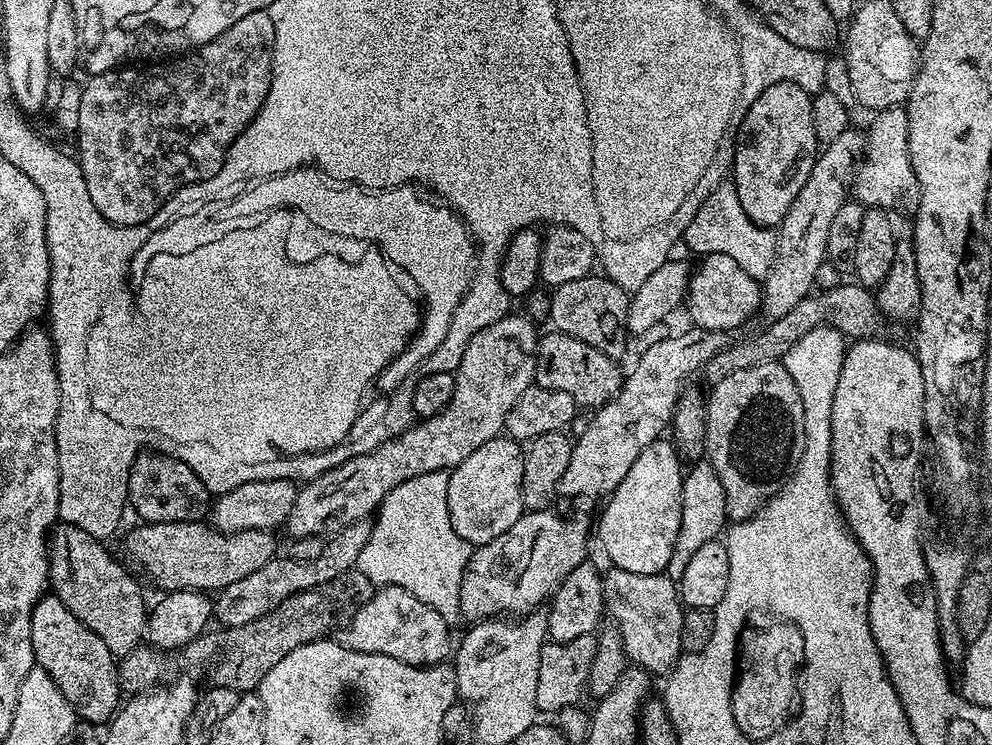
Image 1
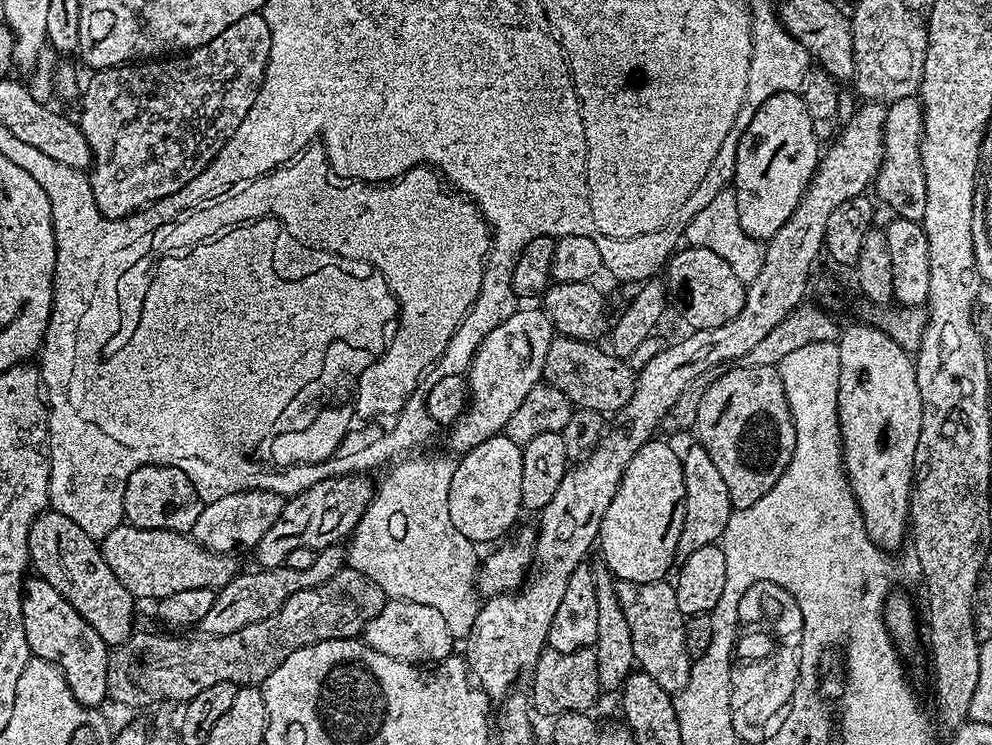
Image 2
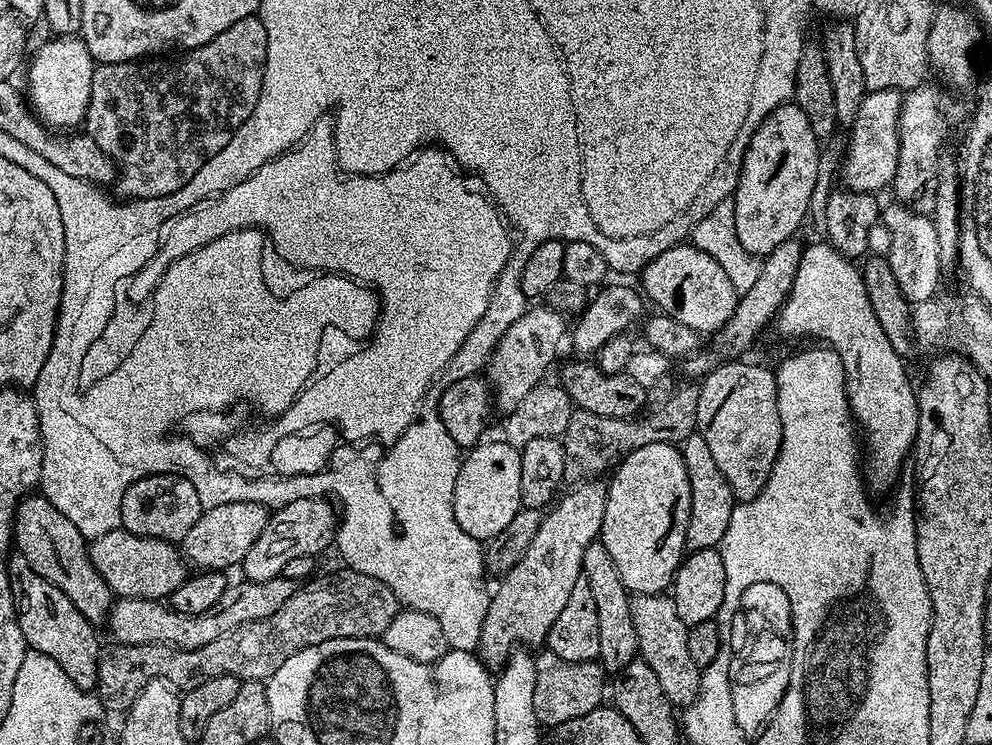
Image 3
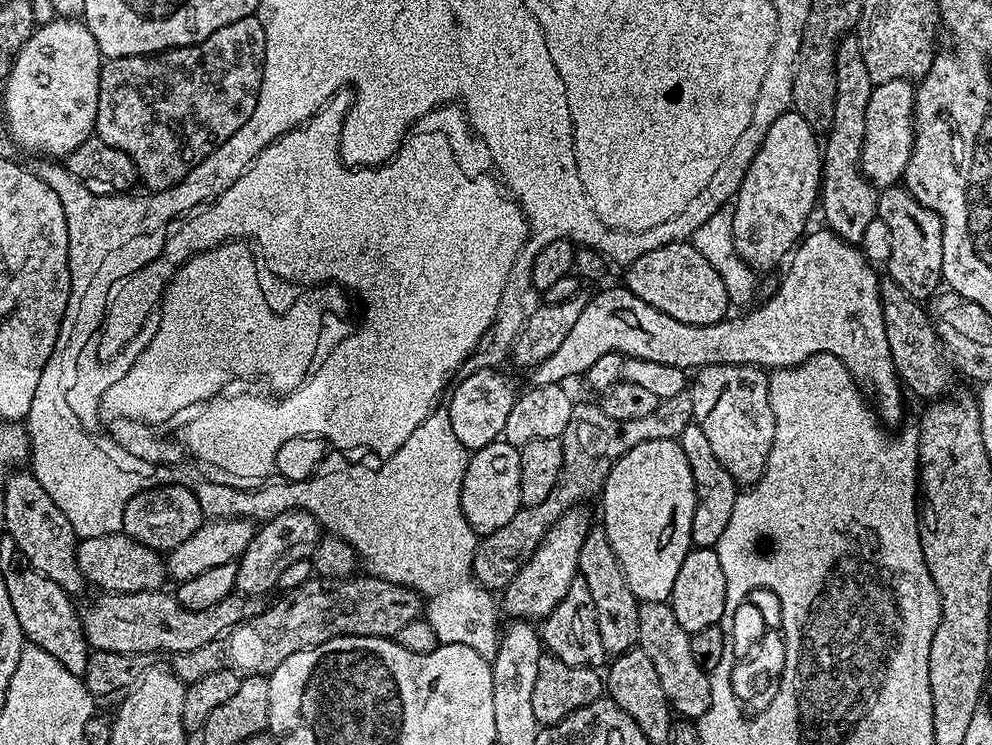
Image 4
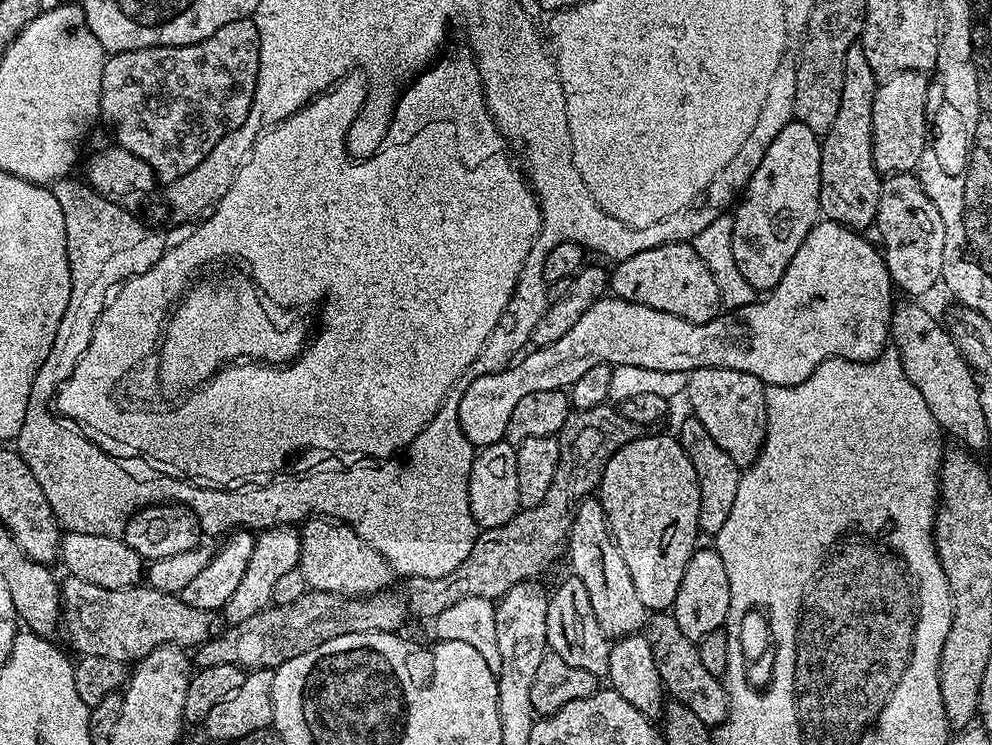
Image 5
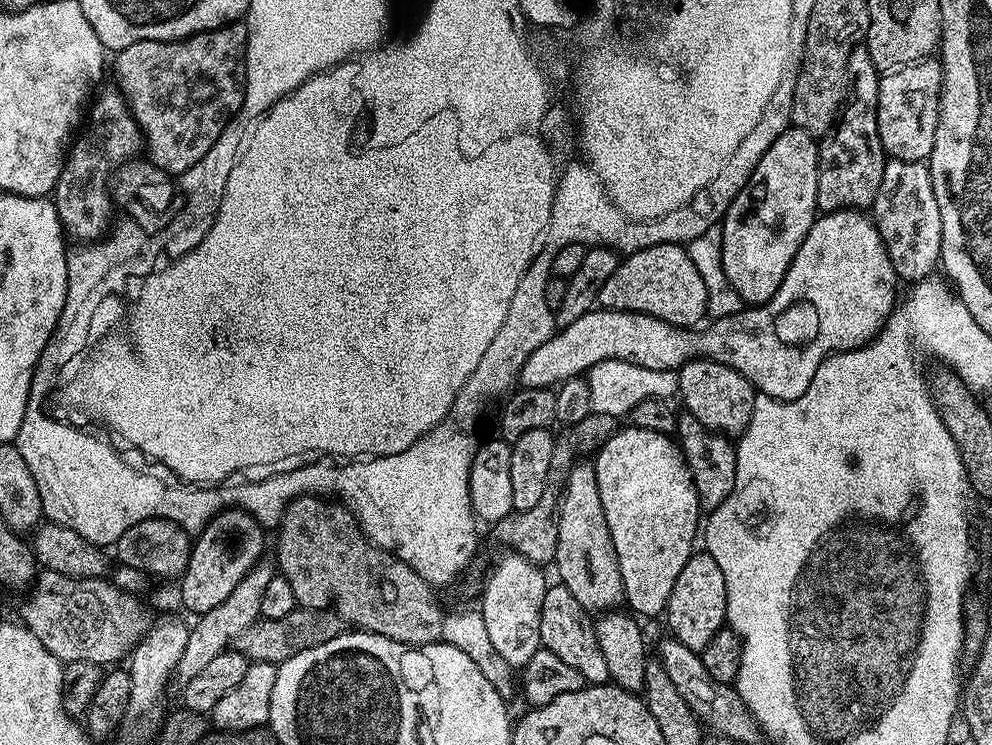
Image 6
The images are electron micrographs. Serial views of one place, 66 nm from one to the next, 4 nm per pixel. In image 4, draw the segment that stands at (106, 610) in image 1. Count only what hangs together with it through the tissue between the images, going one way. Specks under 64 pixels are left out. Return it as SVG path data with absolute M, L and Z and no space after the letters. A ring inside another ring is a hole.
M16 470L8 477L8 481L2 485L4 492L4 529L3 531L22 550L22 554L28 559L28 565L38 570L50 582L58 582L62 590L69 596L76 598L86 581L82 570L76 564L76 545L78 537L74 526L70 526L70 518L54 506L54 498L42 490L38 478L28 470Z

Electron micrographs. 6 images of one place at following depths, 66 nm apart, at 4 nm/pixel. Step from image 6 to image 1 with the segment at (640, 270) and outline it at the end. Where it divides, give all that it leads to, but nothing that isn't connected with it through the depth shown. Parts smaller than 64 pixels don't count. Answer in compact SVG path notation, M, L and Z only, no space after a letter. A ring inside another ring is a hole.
M707 253L704 260L693 271L688 282L686 309L692 315L691 323L707 332L722 332L731 334L735 328L740 328L755 312L762 308L762 284L757 277L751 276L730 258L730 254Z

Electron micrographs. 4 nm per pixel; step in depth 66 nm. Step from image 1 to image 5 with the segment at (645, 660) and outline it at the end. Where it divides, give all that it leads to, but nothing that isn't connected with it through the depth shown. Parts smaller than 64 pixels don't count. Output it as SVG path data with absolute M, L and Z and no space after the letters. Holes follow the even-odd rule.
M667 611L649 615L646 620L646 635L650 642L650 650L654 654L654 662L658 666L660 680L664 683L664 691L671 699L682 702L702 718L709 726L719 726L728 719L728 695L724 685L717 677L710 674L698 662L696 644L678 630L678 622Z

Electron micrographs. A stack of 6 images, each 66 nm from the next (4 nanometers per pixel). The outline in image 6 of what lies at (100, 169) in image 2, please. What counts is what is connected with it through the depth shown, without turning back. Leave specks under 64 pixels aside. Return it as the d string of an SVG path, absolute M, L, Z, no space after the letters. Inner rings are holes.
M229 22L223 24L221 28L214 29L213 32L199 32L196 36L190 36L187 40L147 40L146 42L134 42L134 46L126 46L123 50L115 53L116 59L116 84L119 95L124 97L125 103L129 107L132 116L135 117L141 129L141 135L147 146L151 147L151 152L157 164L163 165L167 169L187 168L196 157L200 156L206 148L214 146L218 134L229 122L239 113L244 104L244 63L248 57L248 26L244 22Z

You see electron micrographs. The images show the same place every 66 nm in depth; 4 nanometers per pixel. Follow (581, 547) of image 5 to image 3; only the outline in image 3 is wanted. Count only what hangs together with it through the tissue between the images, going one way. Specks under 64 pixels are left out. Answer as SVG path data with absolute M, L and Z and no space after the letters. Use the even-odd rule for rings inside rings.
M604 544L586 546L582 575L588 580L590 591L594 593L594 607L598 609L599 663L605 673L621 672L630 661L637 659L640 650L632 617L632 596L622 578L618 578L618 566L614 566L614 558L610 558L610 550L606 550Z

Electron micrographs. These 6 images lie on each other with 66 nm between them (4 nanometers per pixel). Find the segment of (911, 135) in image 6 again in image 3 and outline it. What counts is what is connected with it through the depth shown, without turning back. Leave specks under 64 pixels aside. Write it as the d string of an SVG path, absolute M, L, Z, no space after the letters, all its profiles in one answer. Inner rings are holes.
M901 89L865 91L862 106L858 106L858 114L850 126L852 132L848 136L848 153L844 156L844 184L849 192L879 193L879 188L884 188L893 183L898 170L898 150L900 149L900 111L904 101Z

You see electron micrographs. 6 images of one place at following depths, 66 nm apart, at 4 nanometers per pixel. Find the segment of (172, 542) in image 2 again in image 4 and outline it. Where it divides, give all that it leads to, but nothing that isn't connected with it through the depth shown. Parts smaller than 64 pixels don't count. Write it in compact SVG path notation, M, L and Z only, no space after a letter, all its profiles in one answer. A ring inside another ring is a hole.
M123 531L105 536L86 536L76 545L76 564L89 585L101 584L105 593L155 592L165 587L166 560L153 548L138 543Z

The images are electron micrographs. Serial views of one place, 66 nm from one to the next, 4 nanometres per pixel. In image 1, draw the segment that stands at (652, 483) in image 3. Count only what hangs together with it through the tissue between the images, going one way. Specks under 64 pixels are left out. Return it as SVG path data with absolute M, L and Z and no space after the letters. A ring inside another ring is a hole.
M661 438L654 441L650 446L646 446L646 450L642 450L642 454L638 454L638 458L634 461L634 466L630 466L626 478L622 478L622 482L618 482L618 486L612 491L611 496L607 497L604 513L600 516L600 540L604 543L604 552L609 556L611 567L621 568L622 570L630 570L630 574L661 574L667 569L670 562L670 554L674 554L674 542L678 538L678 530L682 522L682 494L684 493L684 472L680 468L680 456L676 453L677 445L671 439Z

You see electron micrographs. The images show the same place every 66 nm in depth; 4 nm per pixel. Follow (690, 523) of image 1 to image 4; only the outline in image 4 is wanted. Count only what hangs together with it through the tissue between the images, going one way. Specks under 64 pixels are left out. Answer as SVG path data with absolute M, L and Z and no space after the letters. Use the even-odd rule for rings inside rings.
M691 422L682 430L678 442L682 446L682 454L686 454L686 462L690 462L690 470L694 474L696 487L696 505L694 506L694 522L692 523L692 542L698 548L715 548L730 523L730 513L734 510L734 502L738 495L738 485L730 474L726 474L726 466L718 462L714 450L706 434Z

